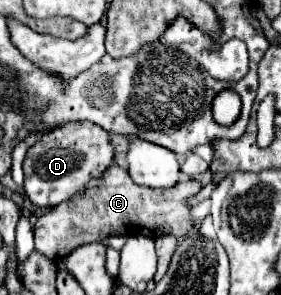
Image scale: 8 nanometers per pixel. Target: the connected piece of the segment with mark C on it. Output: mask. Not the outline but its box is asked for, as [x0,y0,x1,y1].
[34,158,202,260]

